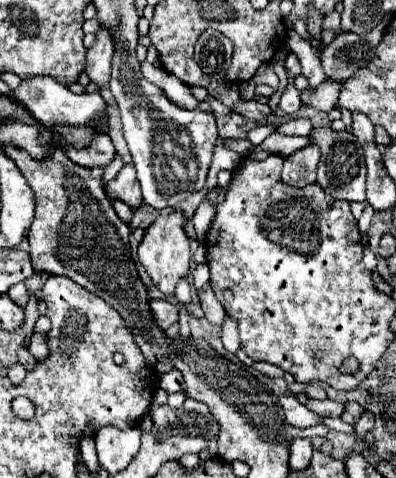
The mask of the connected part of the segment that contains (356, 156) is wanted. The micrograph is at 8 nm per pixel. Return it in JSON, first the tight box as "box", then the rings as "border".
{"box":[307,126,367,202],"border":[[[329,126],[313,128],[307,136],[313,146],[321,152],[321,162],[317,168],[317,184],[323,186],[323,190],[341,200],[349,202],[365,202],[365,178],[367,178],[367,166],[365,166],[365,152],[363,146],[357,142],[357,136],[349,130],[333,130]]]}

